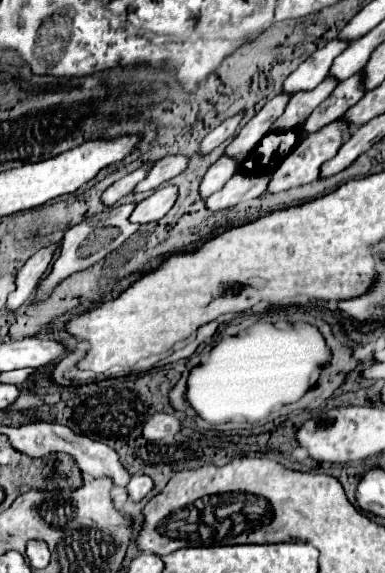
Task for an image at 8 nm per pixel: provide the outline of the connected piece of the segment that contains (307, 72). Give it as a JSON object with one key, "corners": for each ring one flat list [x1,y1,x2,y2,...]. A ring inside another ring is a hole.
{"corners":[[331,40,325,48,317,50,313,56,309,56,295,72,291,72,291,76,285,80,283,84,283,92,293,96,297,92,307,92,313,90,317,84,321,84,331,68,331,62,347,48,349,44,339,42,339,40]]}

